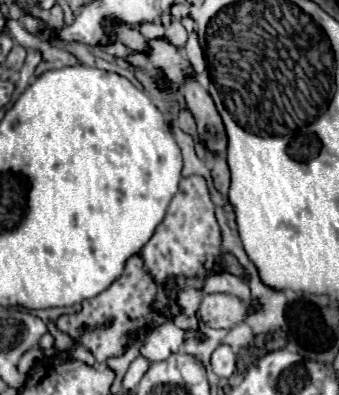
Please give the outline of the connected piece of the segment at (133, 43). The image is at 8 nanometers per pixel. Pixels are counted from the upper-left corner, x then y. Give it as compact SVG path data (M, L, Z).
M116 24L114 26L114 34L132 52L144 52L144 54L148 54L148 40L138 32L138 28L132 28L132 26L126 26L126 24Z

